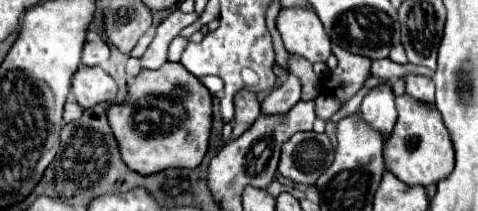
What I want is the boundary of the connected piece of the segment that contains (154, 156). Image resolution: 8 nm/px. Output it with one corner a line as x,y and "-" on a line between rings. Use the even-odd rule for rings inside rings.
167,61
159,69
141,69
141,73
135,77
135,81
129,85
129,97
125,103
111,105
107,109
109,123
113,127
113,133
117,135
121,155
133,171
141,175
149,175
153,171
163,171
169,167
197,167
201,159
205,157
211,127
213,127
213,97
209,89
193,75
189,73
181,63
-
145,97
161,97
161,103
179,103
183,107
185,119
175,125
169,133
153,133
147,135
147,127
137,127
135,121
135,107

